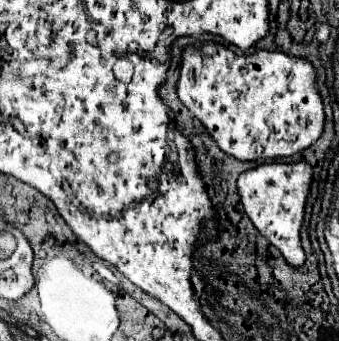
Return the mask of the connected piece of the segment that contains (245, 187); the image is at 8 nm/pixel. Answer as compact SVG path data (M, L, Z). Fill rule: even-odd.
M305 161L301 163L265 163L251 171L245 171L237 179L239 197L243 209L251 223L281 251L289 265L299 267L305 263L305 253L301 247L301 221L305 215L305 205L295 203L295 199L307 199L313 181L313 167Z

